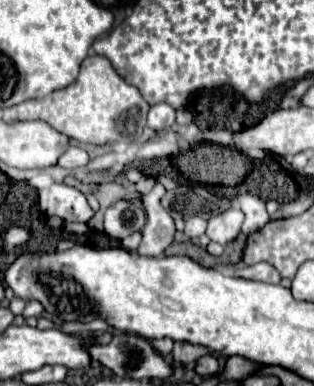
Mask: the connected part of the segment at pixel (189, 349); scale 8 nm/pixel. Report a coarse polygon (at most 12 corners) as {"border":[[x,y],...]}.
{"border":[[174,342],[176,364],[190,364],[206,354],[206,346]]}

